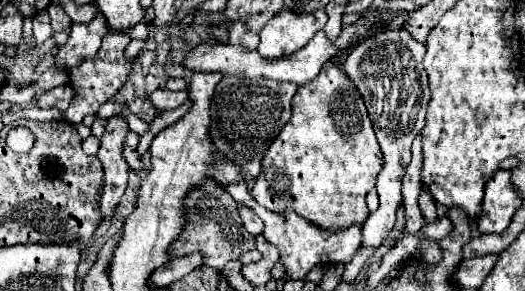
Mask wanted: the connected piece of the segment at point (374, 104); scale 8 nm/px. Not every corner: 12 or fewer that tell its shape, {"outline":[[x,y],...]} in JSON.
{"outline":[[404,28],[342,62],[384,154],[362,248],[394,228],[430,100],[426,46]]}

